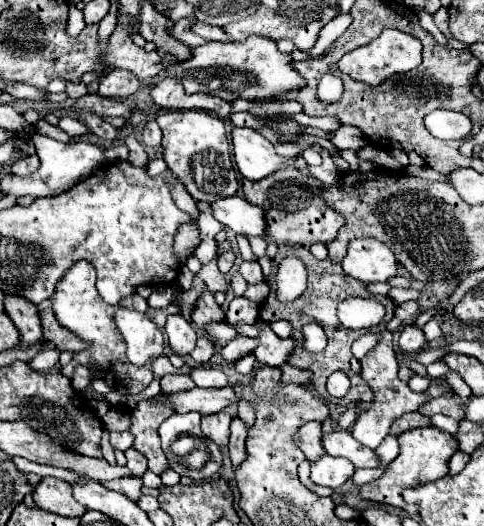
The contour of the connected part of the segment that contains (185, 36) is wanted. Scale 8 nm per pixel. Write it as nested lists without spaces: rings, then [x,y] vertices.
[[[185,18],[185,20],[179,20],[179,22],[175,22],[175,26],[173,26],[173,36],[177,38],[177,40],[181,40],[183,44],[187,44],[187,46],[201,46],[201,44],[207,44],[201,36],[197,36],[191,28],[193,28],[193,24],[195,24],[195,20],[193,18]]]

